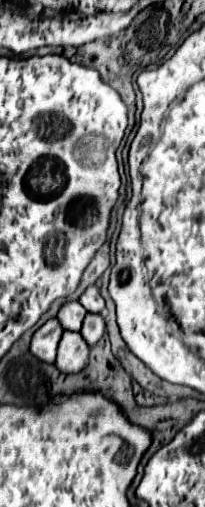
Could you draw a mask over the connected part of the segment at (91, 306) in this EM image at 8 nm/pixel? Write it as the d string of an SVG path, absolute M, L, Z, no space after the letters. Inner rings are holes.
M88 286L88 288L80 294L78 302L80 302L88 312L100 312L100 310L104 310L104 298L100 296L100 292L98 292L96 286Z

